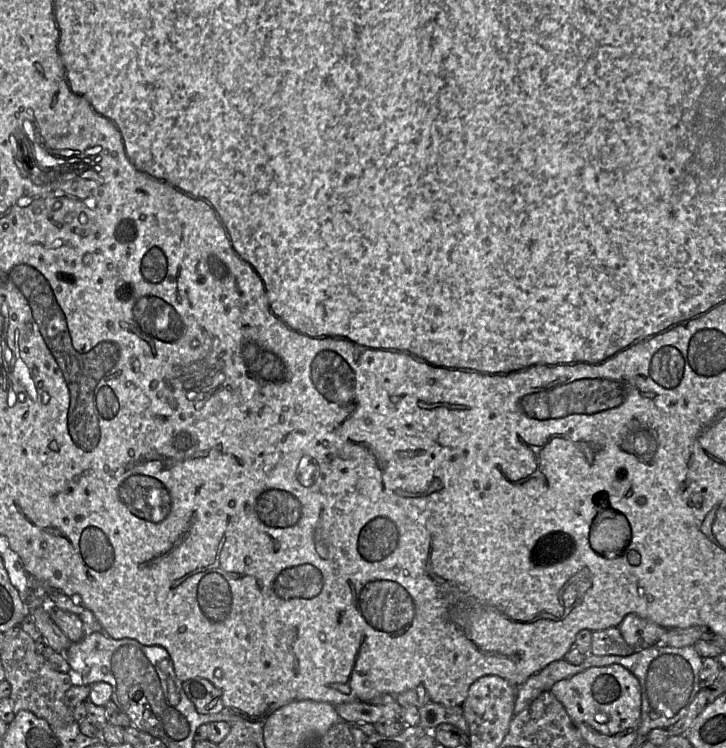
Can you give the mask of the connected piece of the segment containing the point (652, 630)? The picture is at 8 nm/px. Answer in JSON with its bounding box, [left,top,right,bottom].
[618,613,667,647]

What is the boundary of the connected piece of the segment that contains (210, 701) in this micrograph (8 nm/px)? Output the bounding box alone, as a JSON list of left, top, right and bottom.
[182,678,224,714]

